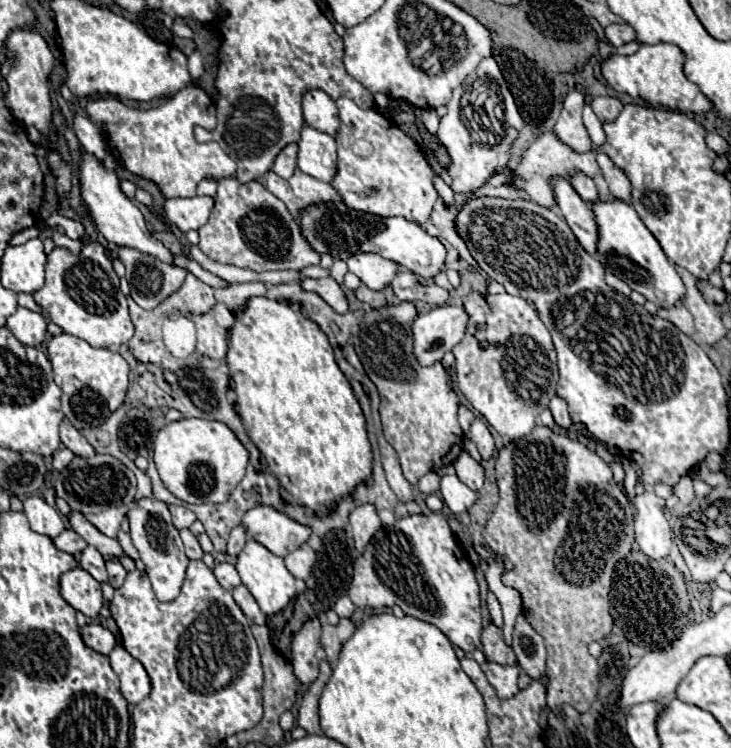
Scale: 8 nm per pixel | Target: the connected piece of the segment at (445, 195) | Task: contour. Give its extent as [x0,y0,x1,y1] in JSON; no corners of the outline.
[433,175,454,203]

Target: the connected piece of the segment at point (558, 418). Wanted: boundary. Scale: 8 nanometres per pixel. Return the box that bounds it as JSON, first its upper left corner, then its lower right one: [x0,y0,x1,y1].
[549,397,571,429]

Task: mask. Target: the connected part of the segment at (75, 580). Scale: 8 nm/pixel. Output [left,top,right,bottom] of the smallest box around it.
[61,567,103,619]

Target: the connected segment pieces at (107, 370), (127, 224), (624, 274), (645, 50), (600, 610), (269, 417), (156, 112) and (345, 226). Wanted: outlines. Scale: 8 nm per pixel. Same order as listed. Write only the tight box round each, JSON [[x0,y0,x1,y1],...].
[[47,333,127,431],[79,153,175,267],[591,199,685,309],[603,43,713,113],[483,425,633,713],[227,297,373,513],[85,85,235,199],[299,201,445,279]]

